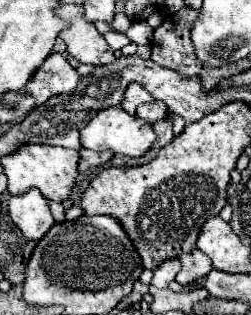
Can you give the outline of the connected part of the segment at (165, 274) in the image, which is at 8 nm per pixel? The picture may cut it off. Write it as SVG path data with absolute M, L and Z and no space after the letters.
M170 259L170 263L162 263L156 271L153 271L151 284L157 288L166 289L175 280L178 271L180 271L180 261Z

